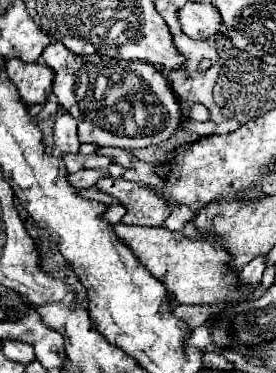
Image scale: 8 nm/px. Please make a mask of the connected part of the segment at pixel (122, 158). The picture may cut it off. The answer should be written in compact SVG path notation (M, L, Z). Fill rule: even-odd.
M100 148L100 150L96 150L100 156L110 156L112 160L116 160L118 164L122 164L124 168L132 168L132 162L130 162L130 156L128 156L128 152L124 152L124 150L114 150L114 148Z

